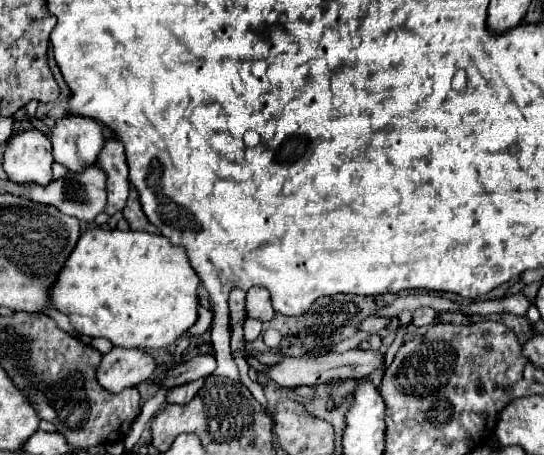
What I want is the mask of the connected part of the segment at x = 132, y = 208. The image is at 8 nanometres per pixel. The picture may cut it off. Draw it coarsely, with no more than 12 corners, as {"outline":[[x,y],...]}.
{"outline":[[131,188],[123,218],[133,230],[159,234],[141,210],[139,196]]}

